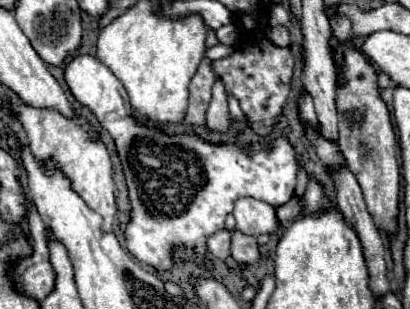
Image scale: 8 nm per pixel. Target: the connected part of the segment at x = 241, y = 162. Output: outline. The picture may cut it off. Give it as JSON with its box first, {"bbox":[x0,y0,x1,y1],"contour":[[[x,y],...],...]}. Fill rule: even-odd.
{"bbox":[64,56,298,270],"contour":[[[76,56],[64,66],[64,72],[66,72],[66,82],[74,98],[82,106],[88,106],[94,112],[98,122],[110,132],[110,136],[116,142],[116,150],[122,162],[122,170],[124,170],[126,186],[130,194],[130,206],[132,206],[130,222],[126,226],[126,248],[142,264],[148,264],[154,270],[172,270],[172,256],[176,248],[188,248],[198,256],[198,264],[202,268],[212,270],[206,240],[224,228],[224,220],[232,212],[236,200],[244,196],[252,196],[278,208],[294,196],[298,162],[296,162],[296,150],[286,140],[286,136],[276,136],[276,138],[252,142],[246,146],[240,146],[236,142],[214,144],[214,142],[200,138],[198,134],[174,134],[172,136],[156,128],[150,128],[146,124],[140,124],[130,114],[130,98],[124,92],[122,82],[98,58]]]}

